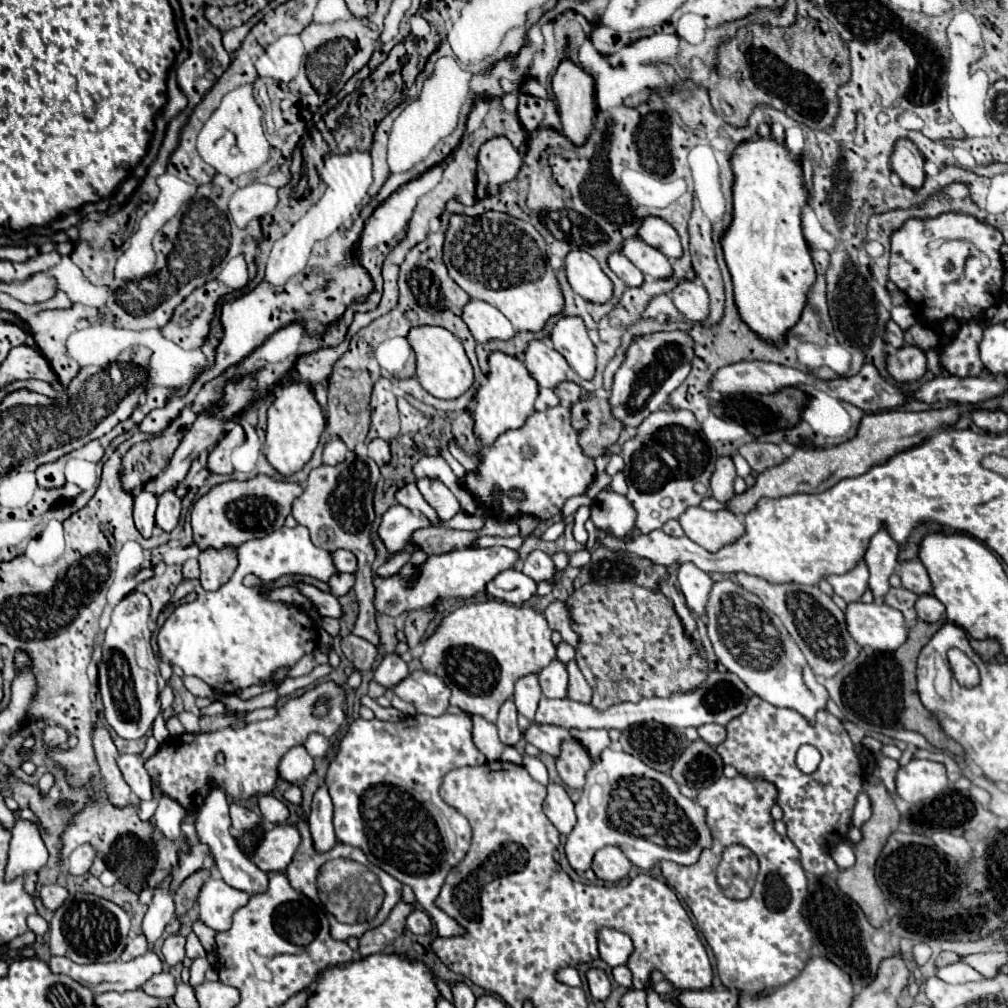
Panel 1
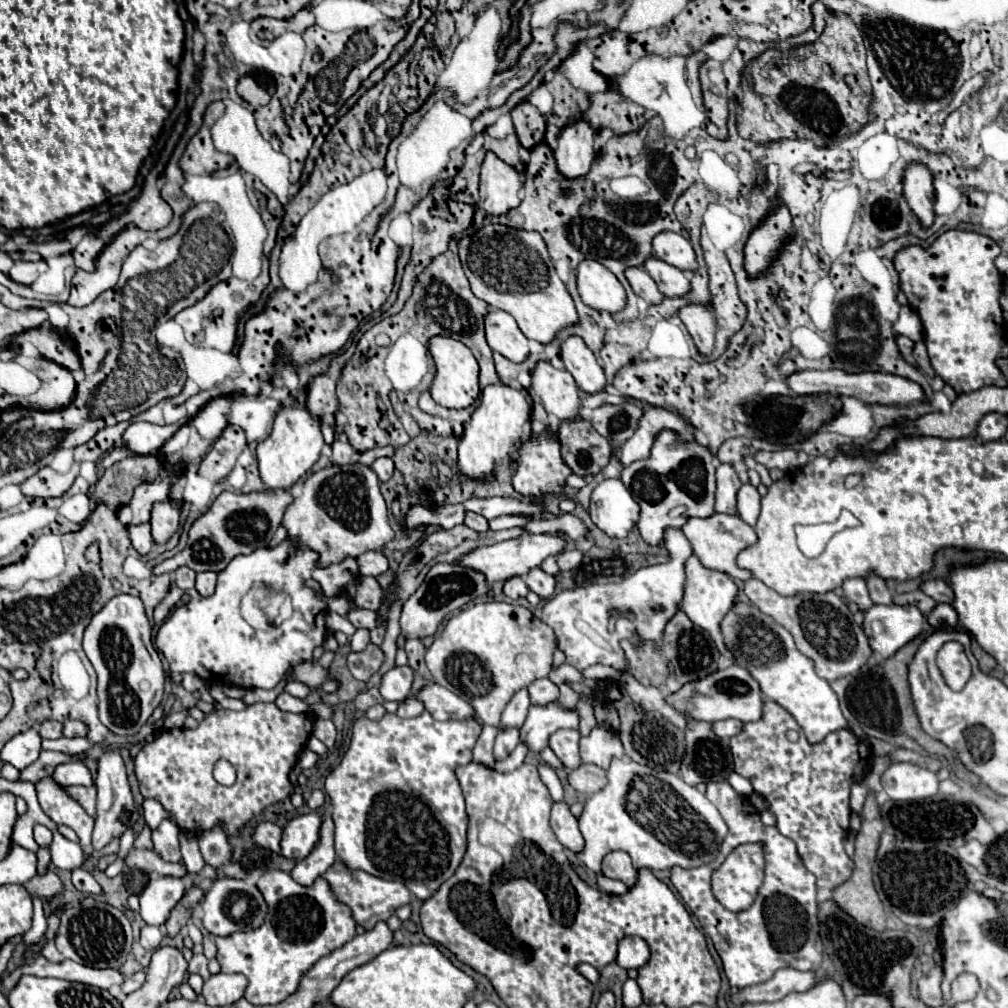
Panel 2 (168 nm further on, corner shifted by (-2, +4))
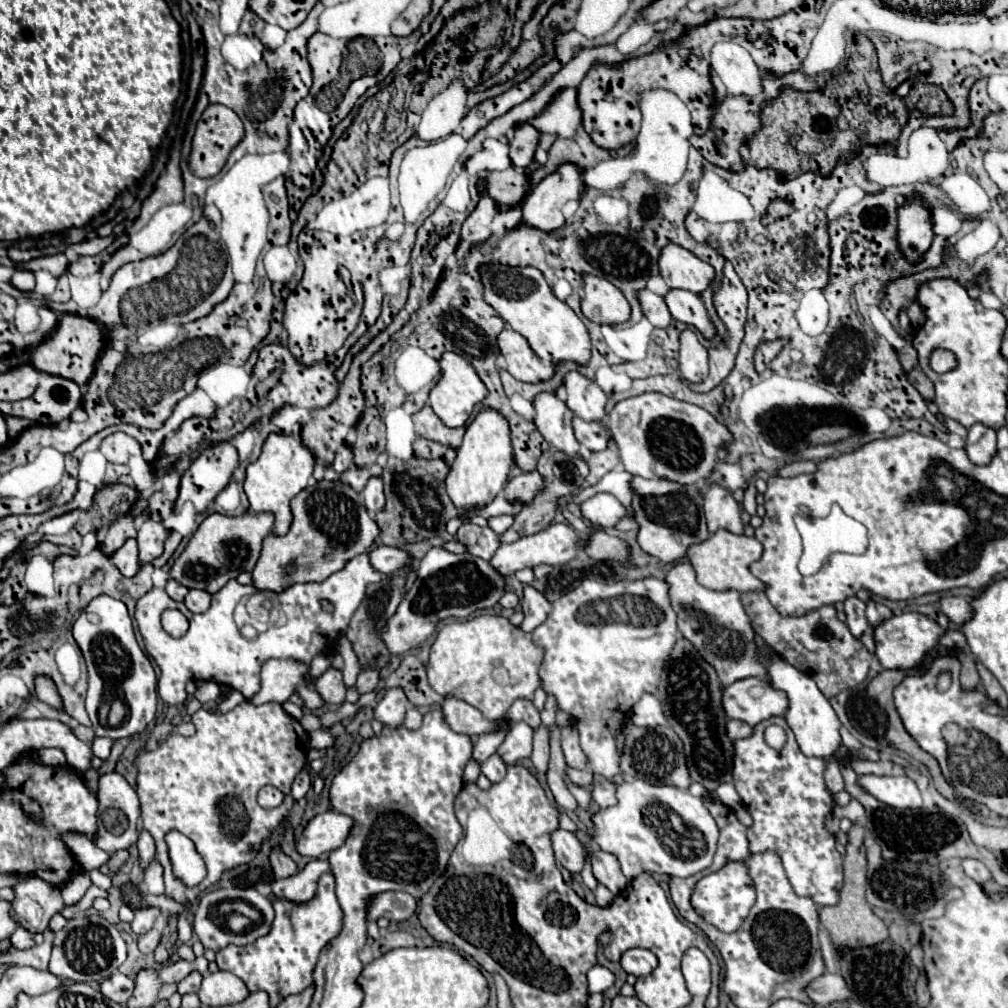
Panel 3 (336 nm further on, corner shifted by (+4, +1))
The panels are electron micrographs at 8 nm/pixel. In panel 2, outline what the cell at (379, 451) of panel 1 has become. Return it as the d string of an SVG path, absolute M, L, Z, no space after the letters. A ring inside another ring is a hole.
M378 458L372 464L372 470L376 472L376 476L378 476L380 482L388 482L390 476L392 476L392 472L394 472L394 462L392 462L392 458Z

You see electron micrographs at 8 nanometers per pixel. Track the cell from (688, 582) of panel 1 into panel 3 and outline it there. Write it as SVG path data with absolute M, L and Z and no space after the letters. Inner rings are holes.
M676 563L666 575L666 581L670 583L670 601L678 615L678 629L716 669L724 687L744 677L766 677L764 665L758 659L754 631L748 625L748 615L744 613L738 591L712 591L702 587L690 563Z

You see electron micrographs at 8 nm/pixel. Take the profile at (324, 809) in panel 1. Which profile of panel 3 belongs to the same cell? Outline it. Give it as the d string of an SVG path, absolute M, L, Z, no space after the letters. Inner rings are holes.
M326 857L312 859L298 873L272 881L272 893L280 899L288 899L288 901L296 901L296 903L310 901L316 893L316 885L318 885L320 875L324 875L328 871L330 871L330 867L328 867Z

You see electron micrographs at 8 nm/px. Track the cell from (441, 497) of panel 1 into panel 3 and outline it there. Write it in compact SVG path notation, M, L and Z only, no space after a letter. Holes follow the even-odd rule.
M462 523L456 533L456 539L468 547L468 553L482 557L486 561L500 545L498 535L490 527L478 527L474 523Z

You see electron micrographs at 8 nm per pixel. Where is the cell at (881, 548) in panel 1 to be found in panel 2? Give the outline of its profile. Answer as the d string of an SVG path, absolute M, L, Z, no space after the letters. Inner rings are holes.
M878 576L868 578L868 590L874 604L892 604L892 592L886 588L886 582Z

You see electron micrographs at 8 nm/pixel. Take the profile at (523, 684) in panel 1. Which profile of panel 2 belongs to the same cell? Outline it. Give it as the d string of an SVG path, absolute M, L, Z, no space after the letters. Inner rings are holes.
M518 690L512 700L508 702L508 706L504 708L502 720L498 724L498 730L502 728L520 728L526 720L526 712L530 708L530 698L528 698L528 690Z

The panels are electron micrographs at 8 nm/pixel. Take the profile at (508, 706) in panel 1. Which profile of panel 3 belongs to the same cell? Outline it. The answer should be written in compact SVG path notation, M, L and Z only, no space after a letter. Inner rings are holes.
M498 753L490 755L490 757L482 763L482 773L484 773L492 783L500 781L500 779L506 775L506 765L504 765L504 761L500 759Z

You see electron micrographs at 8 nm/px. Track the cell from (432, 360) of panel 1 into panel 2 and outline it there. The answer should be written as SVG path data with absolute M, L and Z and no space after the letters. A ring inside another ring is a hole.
M434 336L430 338L428 350L436 362L436 376L430 390L436 404L452 410L462 410L472 406L480 394L480 388L478 388L478 362L470 352L470 348L458 340L452 340L446 336Z

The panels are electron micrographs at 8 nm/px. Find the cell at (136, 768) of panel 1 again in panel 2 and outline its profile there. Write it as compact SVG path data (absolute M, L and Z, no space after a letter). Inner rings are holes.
M144 800L142 808L144 808L144 820L150 830L156 830L162 820L170 818L170 814L166 814L166 810L156 800Z

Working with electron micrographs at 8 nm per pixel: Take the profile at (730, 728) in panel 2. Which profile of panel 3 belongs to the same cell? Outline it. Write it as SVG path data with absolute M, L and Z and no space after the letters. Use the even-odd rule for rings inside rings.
M728 721L726 723L726 735L734 741L734 739L742 739L748 737L752 733L752 727L744 721Z

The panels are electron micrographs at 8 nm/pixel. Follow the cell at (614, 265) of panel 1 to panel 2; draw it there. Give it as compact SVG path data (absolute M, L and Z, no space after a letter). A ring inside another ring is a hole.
M628 268L626 278L628 278L632 290L636 292L636 296L644 298L646 304L654 306L654 304L660 304L664 300L664 296L658 290L656 282L650 278L650 274L644 268Z

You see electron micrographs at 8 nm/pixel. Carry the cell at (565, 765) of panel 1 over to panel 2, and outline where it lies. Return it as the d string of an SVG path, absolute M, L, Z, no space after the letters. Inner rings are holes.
M582 764L570 772L570 784L584 794L600 792L606 786L606 772L594 764Z

